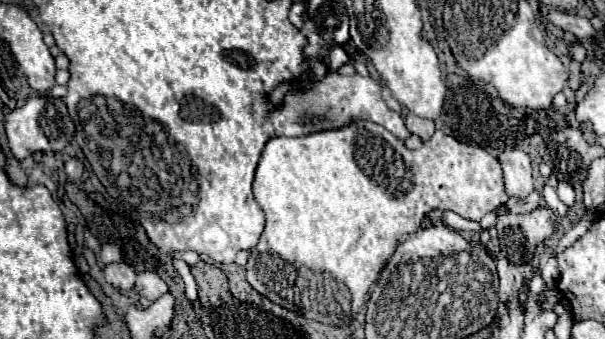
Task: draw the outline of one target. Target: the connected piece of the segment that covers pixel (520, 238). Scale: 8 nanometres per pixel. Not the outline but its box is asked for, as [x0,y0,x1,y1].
[496,206,554,264]

